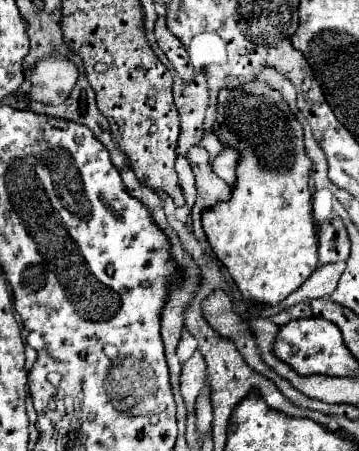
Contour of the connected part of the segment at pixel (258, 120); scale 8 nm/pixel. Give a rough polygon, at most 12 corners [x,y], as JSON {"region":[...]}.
{"region":[[259,80],[219,92],[241,152],[203,230],[243,300],[317,268],[303,130]]}

